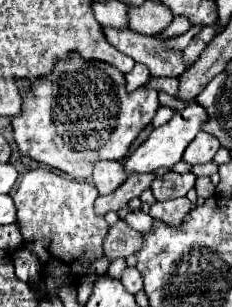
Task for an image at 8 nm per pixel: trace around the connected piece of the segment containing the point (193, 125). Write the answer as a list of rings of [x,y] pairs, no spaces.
[[[197,102],[187,104],[181,112],[175,112],[173,118],[171,118],[167,124],[163,124],[163,126],[159,126],[159,128],[155,128],[155,130],[151,132],[151,136],[147,138],[147,142],[141,144],[141,146],[123,162],[123,164],[125,164],[125,170],[127,170],[127,172],[153,172],[153,170],[157,170],[157,168],[161,168],[161,166],[171,168],[173,164],[177,164],[177,162],[181,160],[183,150],[185,150],[185,148],[189,146],[189,142],[197,136],[197,132],[201,130],[201,124],[203,124],[203,122],[207,122],[207,112],[205,112],[205,108],[199,106]]]

